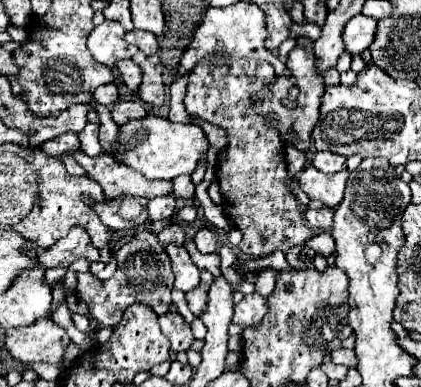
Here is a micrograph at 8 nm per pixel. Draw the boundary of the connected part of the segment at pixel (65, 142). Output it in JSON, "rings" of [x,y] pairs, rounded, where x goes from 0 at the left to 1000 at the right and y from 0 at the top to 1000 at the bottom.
{"rings":[[[143,346],[124,362],[109,362],[95,382],[114,398],[114,403],[147,403],[166,388],[181,388],[190,377],[185,367],[185,346]]]}

